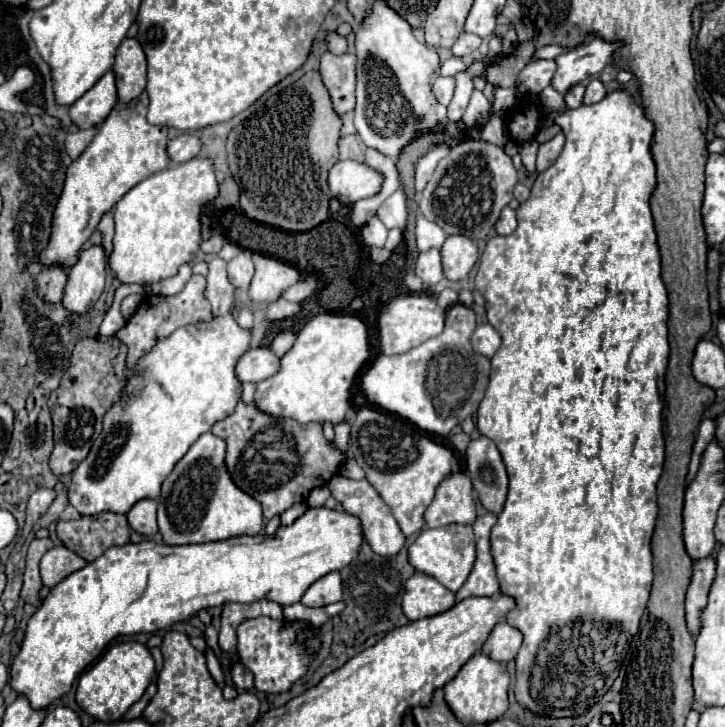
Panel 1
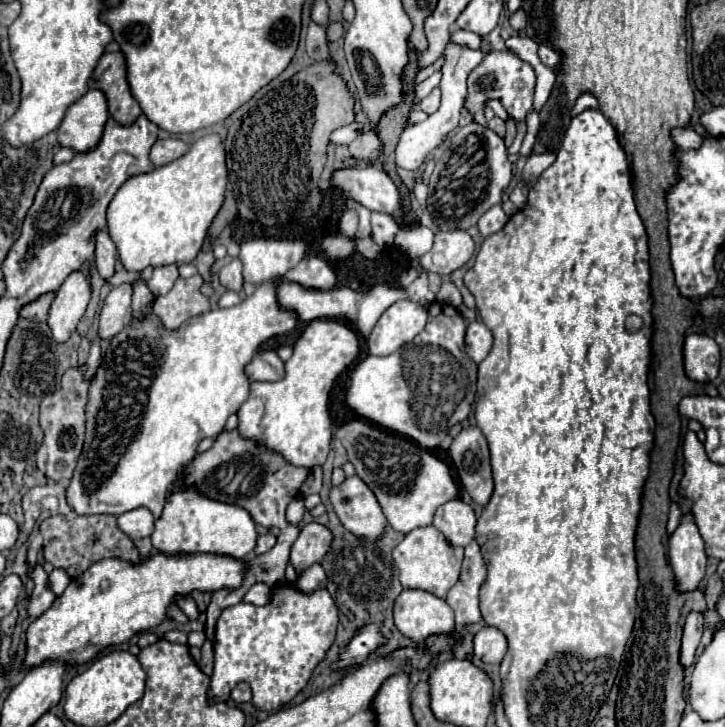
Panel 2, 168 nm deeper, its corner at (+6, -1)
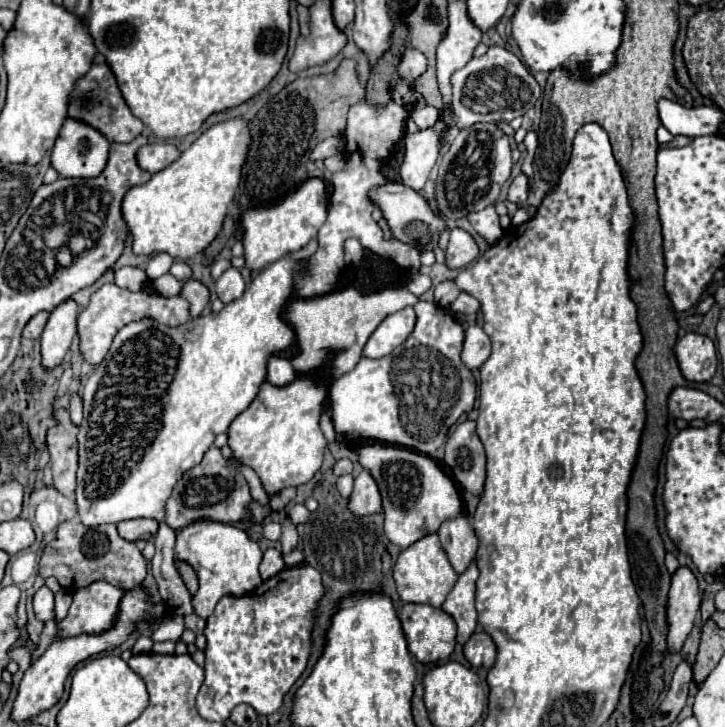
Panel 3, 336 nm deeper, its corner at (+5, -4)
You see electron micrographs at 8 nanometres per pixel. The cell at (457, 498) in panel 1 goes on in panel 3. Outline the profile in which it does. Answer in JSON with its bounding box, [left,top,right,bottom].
[438,515,478,573]

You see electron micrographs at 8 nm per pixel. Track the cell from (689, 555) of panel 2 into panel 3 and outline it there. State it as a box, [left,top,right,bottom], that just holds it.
[666,567,700,655]

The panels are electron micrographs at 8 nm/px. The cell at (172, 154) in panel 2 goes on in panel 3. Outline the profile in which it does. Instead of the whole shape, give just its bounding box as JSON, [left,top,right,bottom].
[138,143,180,173]

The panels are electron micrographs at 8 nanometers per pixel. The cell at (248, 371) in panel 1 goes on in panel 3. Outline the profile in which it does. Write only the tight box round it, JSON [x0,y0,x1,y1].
[268,357,296,385]

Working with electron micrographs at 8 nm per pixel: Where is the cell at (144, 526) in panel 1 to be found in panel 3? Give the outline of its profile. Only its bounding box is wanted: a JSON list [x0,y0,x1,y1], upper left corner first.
[118,519,158,541]

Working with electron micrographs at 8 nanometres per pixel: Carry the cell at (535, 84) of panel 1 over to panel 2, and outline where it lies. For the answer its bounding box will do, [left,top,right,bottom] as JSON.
[465,50,536,122]

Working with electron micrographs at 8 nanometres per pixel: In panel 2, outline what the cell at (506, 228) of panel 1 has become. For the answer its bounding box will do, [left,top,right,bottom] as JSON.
[477,204,509,236]

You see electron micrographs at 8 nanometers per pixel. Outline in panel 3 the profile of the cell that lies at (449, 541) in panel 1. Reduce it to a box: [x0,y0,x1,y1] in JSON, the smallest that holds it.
[394,533,458,607]

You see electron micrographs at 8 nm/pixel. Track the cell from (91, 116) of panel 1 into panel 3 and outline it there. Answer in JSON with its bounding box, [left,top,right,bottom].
[50,119,110,179]

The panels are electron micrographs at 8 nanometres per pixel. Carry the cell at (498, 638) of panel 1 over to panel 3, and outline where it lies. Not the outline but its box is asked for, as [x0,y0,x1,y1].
[464,631,496,669]

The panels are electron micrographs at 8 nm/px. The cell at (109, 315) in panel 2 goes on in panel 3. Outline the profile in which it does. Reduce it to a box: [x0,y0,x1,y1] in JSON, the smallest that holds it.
[78,281,190,365]

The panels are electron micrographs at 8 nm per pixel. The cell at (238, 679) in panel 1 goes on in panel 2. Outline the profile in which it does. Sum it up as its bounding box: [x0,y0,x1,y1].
[231,682,251,702]

